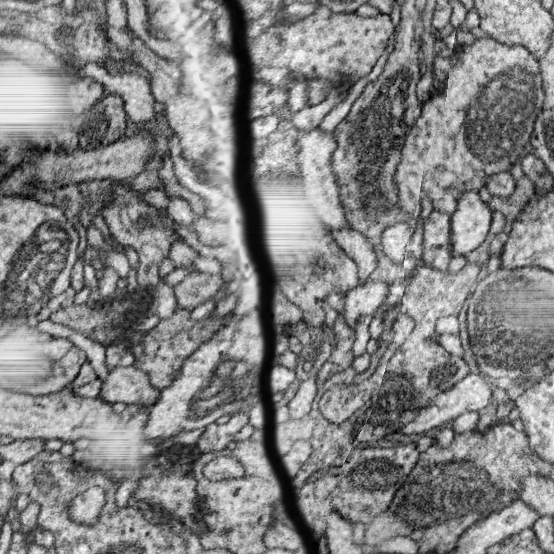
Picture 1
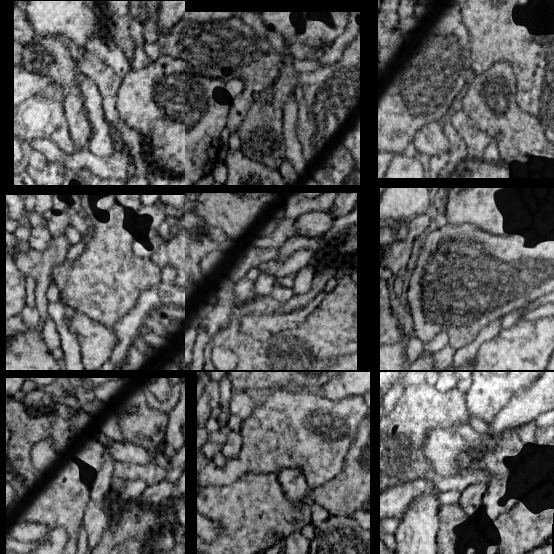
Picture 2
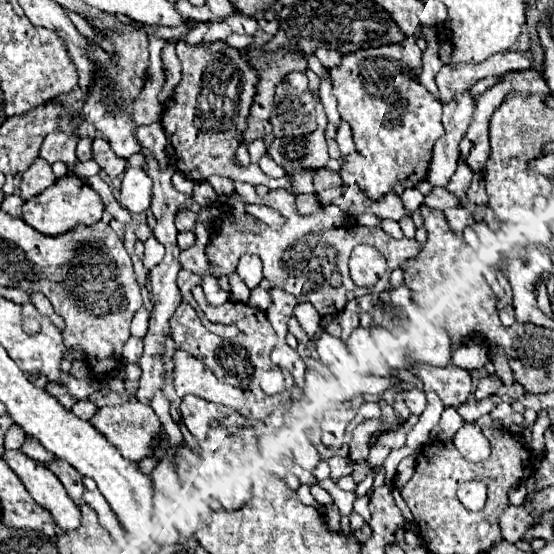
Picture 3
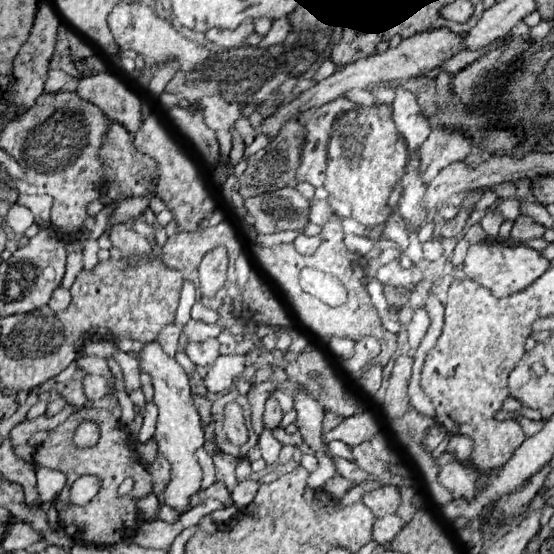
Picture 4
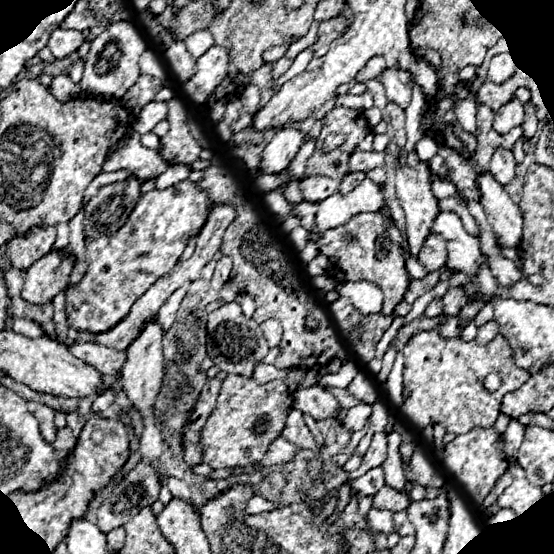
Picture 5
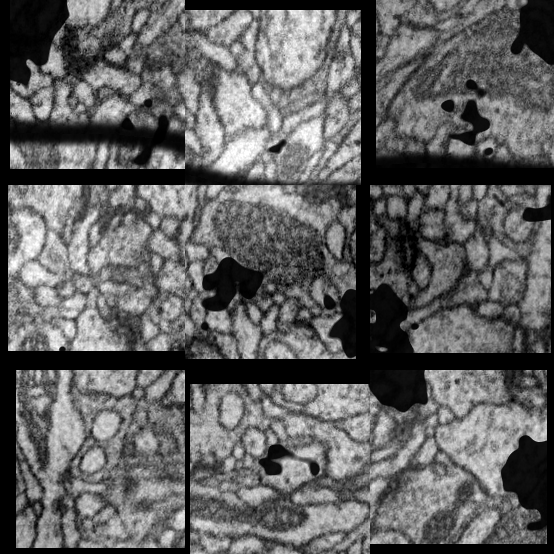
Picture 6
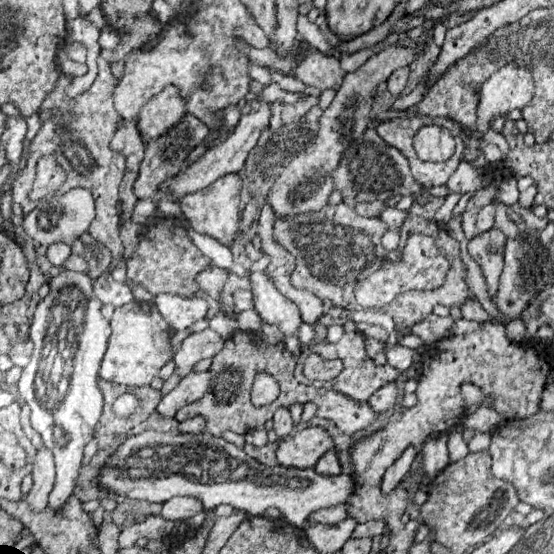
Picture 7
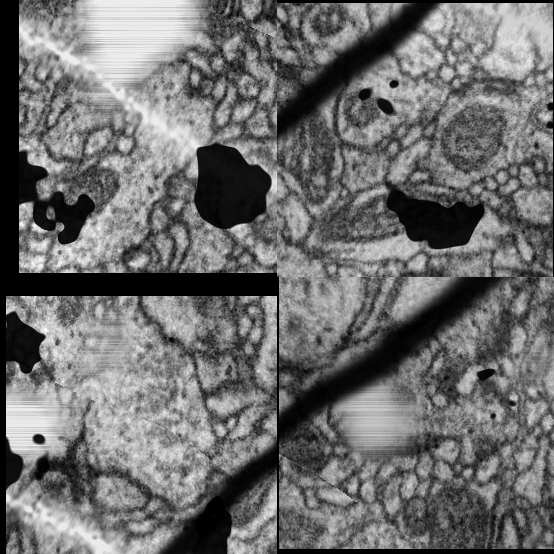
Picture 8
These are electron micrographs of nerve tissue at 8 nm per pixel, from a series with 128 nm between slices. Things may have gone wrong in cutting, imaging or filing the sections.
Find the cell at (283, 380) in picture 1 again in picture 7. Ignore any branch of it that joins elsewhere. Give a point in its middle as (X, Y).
(195, 385)

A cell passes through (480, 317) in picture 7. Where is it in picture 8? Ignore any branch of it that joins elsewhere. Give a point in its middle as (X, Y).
(201, 62)

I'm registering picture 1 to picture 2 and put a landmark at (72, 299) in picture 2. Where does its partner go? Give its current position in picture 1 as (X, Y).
(135, 366)

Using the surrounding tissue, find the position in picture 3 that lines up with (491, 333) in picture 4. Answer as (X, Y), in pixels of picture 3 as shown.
(79, 289)

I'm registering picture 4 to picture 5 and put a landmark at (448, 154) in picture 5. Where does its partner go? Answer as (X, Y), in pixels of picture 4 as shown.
(325, 499)

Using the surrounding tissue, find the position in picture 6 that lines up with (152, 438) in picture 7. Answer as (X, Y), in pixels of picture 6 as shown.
(135, 458)

